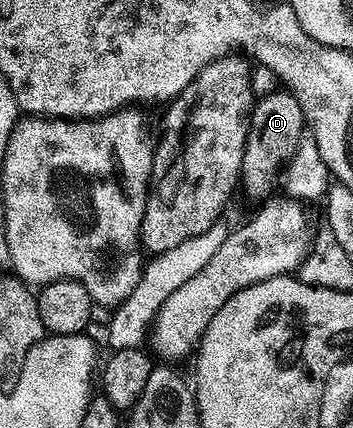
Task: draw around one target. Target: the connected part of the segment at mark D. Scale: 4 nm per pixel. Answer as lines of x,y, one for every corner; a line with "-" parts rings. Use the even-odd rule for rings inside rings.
276,90
268,96
258,97
255,107
251,110
251,125
245,142
241,192
251,200
266,201
274,193
271,191
275,188
275,179
278,176
280,179
287,161
297,150
297,142
303,135
305,117
297,98
290,90

